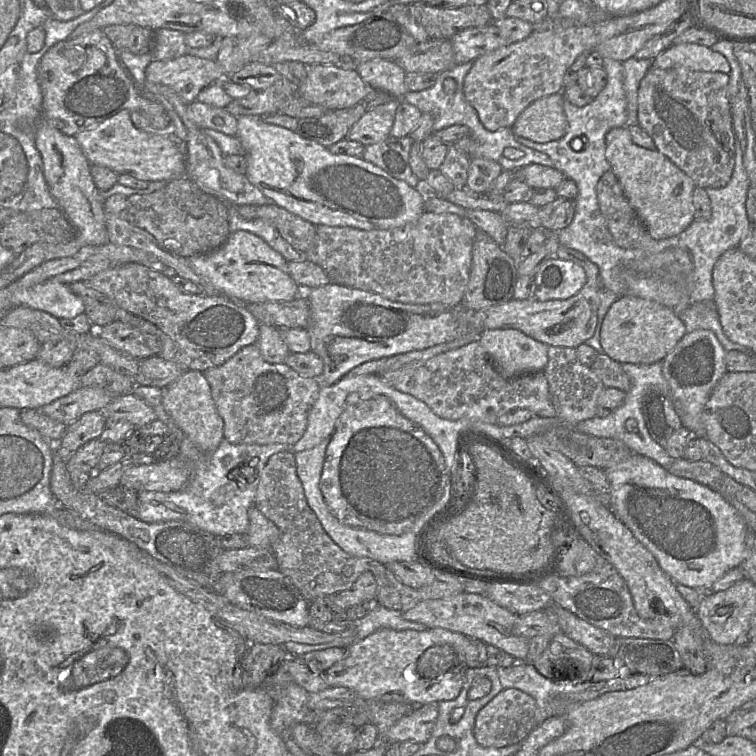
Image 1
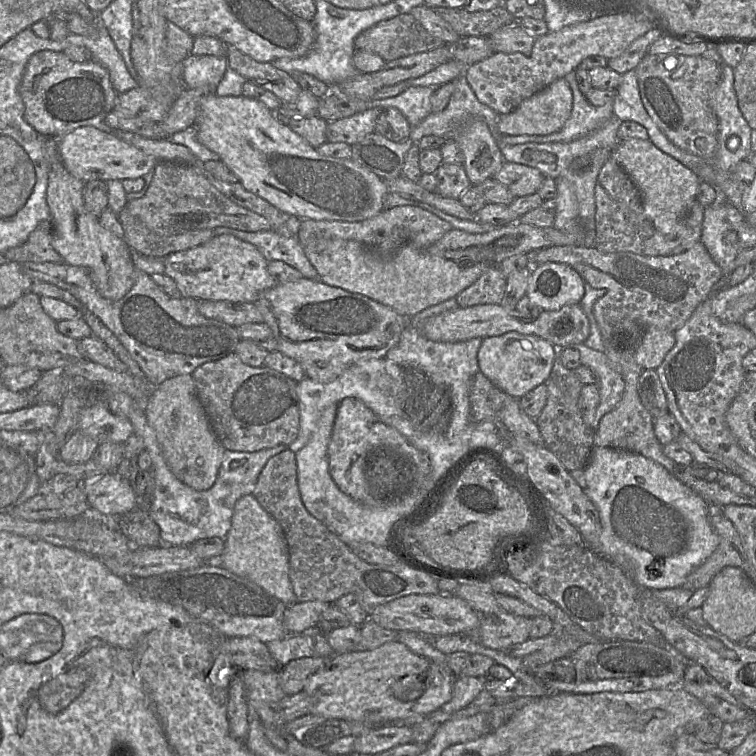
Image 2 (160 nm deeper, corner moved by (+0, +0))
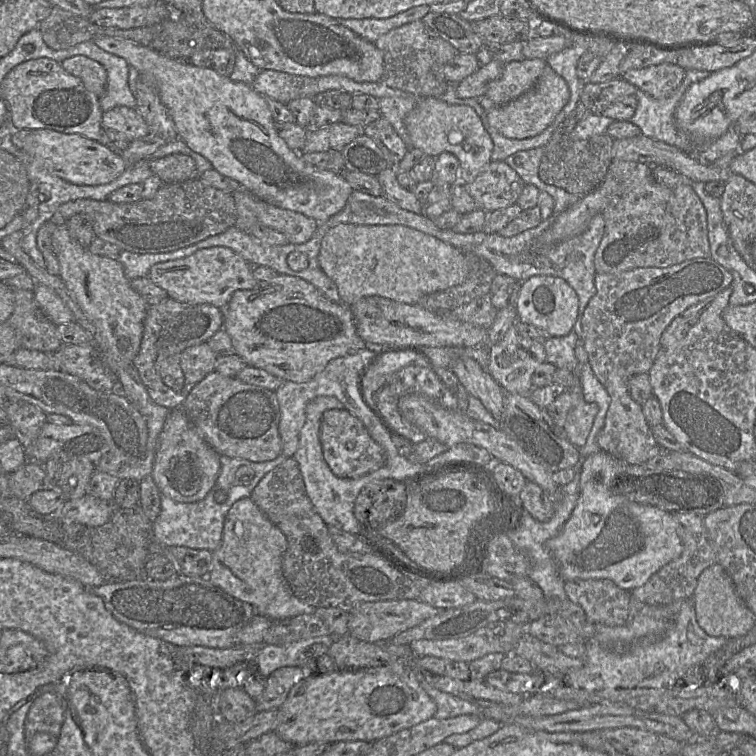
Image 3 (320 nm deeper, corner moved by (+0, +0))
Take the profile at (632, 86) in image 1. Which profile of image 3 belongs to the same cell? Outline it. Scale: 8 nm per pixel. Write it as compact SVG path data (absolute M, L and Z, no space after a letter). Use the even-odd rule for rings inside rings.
M679 87L672 95L664 99L653 98L637 89L635 93L637 108L629 121L637 125L643 135L692 153L695 151L695 142L678 127L675 119L681 95Z

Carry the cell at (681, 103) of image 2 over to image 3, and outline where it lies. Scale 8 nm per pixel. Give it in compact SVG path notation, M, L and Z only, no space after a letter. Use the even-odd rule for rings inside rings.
M662 63L628 70L621 75L621 78L653 98L664 99L677 90L685 74L686 70L678 64Z

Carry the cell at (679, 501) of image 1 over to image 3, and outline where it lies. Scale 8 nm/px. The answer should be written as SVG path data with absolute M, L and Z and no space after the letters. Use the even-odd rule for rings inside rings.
M603 450L581 458L577 464L580 472L580 495L577 504L562 531L546 542L564 581L608 579L620 588L632 592L645 585L662 567L681 555L683 544L672 513L627 500L613 492L616 479L628 466L631 465Z

